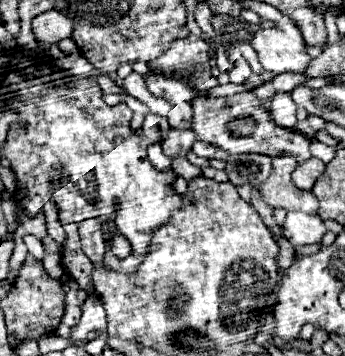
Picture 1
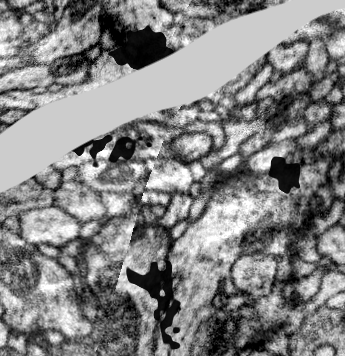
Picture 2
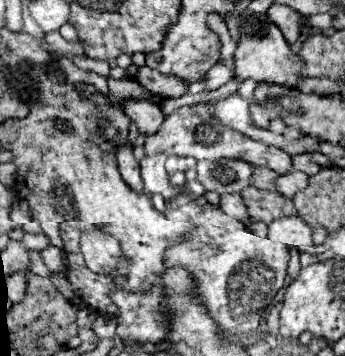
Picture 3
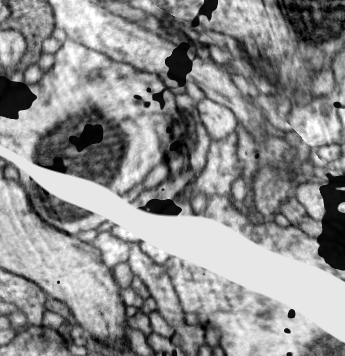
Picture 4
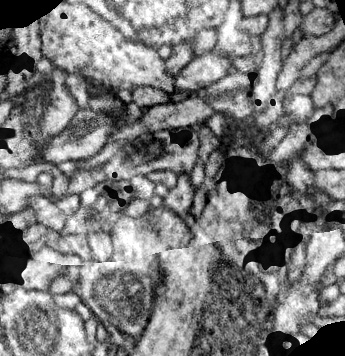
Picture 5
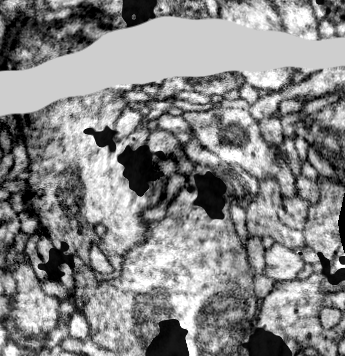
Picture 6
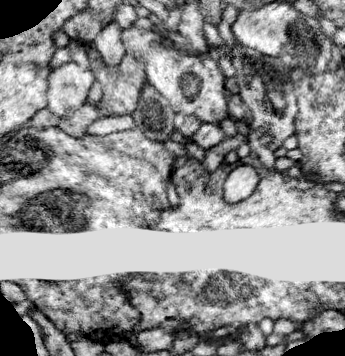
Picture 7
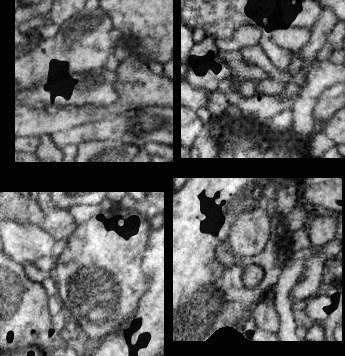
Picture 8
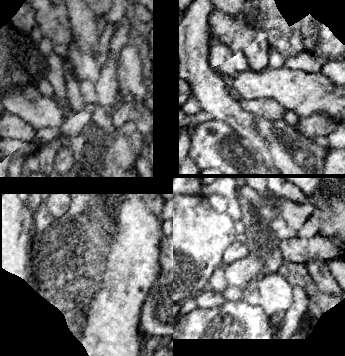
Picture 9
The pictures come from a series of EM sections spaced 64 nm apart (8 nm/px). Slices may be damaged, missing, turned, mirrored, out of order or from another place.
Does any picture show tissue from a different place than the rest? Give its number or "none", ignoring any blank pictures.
4

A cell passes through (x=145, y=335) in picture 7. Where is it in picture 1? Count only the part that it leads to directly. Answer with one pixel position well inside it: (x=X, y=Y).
(x=54, y=228)

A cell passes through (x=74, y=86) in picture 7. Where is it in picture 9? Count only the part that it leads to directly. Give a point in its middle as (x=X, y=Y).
(x=273, y=293)

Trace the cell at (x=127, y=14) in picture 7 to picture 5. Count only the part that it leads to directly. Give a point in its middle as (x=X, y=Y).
(x=26, y=218)

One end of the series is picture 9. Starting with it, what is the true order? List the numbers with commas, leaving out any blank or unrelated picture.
9, 5, 8, 2, 3, 1, 6, 7

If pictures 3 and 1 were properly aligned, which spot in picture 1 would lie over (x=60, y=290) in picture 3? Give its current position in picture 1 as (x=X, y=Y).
(x=54, y=275)

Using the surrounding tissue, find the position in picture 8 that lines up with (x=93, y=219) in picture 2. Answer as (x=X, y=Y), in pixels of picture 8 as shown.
(x=66, y=233)

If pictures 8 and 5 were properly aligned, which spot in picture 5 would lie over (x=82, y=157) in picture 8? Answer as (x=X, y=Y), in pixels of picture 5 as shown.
(x=88, y=208)

